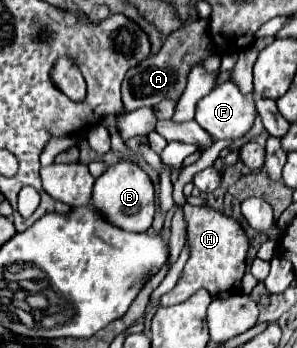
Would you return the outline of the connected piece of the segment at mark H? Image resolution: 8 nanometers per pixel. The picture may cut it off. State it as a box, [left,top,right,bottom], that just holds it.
[161,204,249,306]

